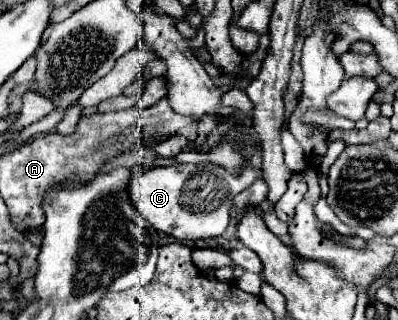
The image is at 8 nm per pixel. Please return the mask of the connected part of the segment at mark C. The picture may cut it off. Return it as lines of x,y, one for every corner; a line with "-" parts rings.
216,163
168,165
148,171
134,171
128,183
128,193
138,213
156,231
186,241
220,237
228,227
234,197
252,183
254,177
250,175
250,167
236,177

